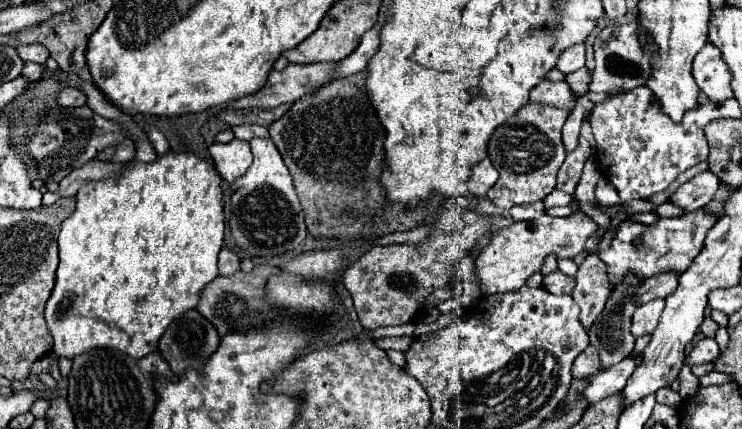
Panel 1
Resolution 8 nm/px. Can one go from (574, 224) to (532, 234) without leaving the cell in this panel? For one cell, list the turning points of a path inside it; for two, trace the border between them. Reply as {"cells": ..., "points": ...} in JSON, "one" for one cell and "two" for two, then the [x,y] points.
{"cells":"one","points":[[553,234]]}

